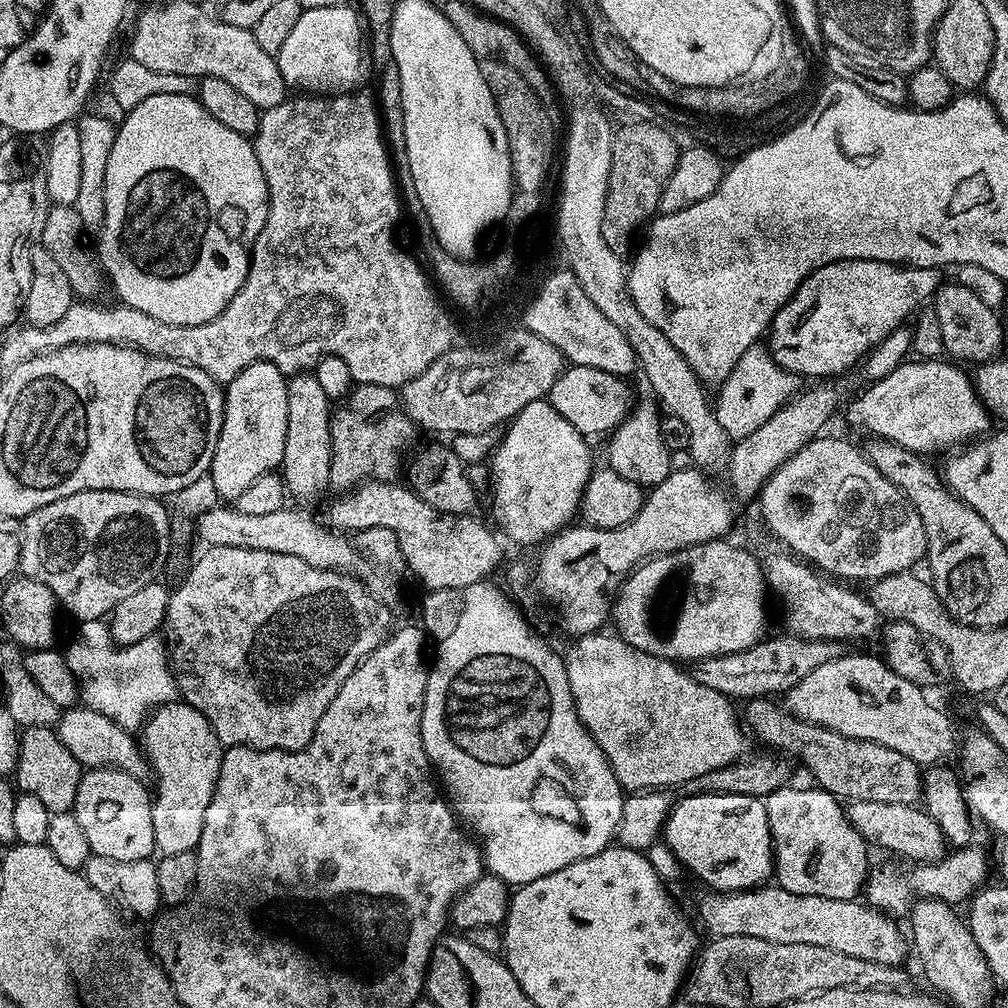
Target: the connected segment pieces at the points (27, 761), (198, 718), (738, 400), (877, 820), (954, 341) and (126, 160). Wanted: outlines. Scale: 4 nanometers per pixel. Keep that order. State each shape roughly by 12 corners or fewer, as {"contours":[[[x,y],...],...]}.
{"contours":[[[51,727],[21,731],[14,784],[71,812],[82,766]],[[194,706],[152,709],[138,743],[153,769],[220,767],[222,745]],[[767,347],[746,350],[714,411],[729,441],[754,434],[798,391]],[[854,800],[848,821],[869,845],[915,864],[946,855],[916,804]],[[966,286],[931,297],[944,351],[977,366],[1001,355],[997,309]],[[126,112],[98,264],[158,322],[222,314],[266,226],[253,141]]]}

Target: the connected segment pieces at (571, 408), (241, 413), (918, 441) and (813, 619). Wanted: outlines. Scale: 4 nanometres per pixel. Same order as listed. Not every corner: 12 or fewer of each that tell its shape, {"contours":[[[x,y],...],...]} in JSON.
{"contours":[[[571,365],[548,401],[585,436],[609,433],[634,399],[623,377]],[[246,366],[223,389],[210,474],[235,502],[286,450],[285,373]],[[909,359],[855,397],[869,437],[921,454],[975,441],[973,377]],[[786,552],[762,558],[785,629],[868,640],[880,617],[863,593]]]}

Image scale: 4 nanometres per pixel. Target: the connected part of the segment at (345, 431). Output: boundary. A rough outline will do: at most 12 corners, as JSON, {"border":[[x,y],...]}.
{"border":[[356,384],[331,413],[329,485],[395,481],[417,425],[397,389]]}

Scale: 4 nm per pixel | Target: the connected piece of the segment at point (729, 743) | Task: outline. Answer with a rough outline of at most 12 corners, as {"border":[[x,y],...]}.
{"border":[[618,634],[564,669],[621,788],[732,764],[731,699]]}

